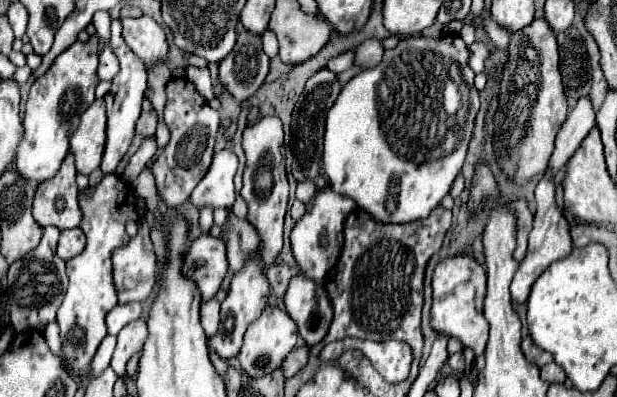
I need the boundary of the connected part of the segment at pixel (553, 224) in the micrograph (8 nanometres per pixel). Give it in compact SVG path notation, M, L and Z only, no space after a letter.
M546 173L540 183L536 185L536 215L534 215L534 227L530 231L530 241L528 241L528 251L526 251L526 257L522 259L516 275L514 275L514 281L510 285L510 291L512 291L512 301L522 305L526 303L528 295L530 295L530 287L532 283L538 279L540 273L544 273L548 269L548 265L556 259L562 259L566 257L566 253L570 253L570 247L572 247L572 239L570 239L570 225L562 213L562 209L556 207L554 203L554 183L550 181L550 175Z

